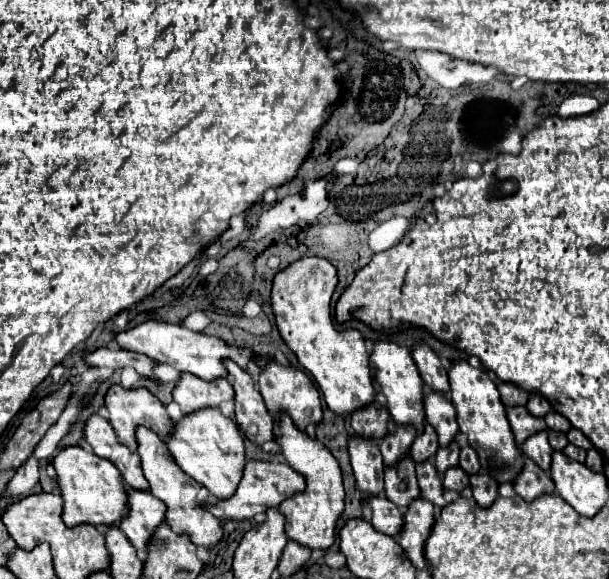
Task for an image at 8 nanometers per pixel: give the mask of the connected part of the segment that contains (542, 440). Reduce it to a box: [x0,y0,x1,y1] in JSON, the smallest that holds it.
[521,431,551,469]

